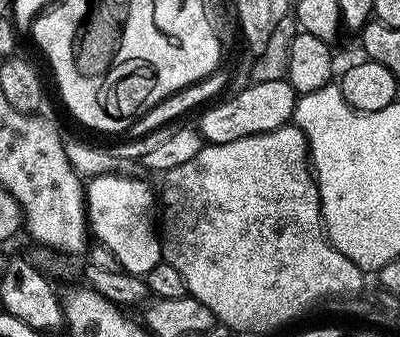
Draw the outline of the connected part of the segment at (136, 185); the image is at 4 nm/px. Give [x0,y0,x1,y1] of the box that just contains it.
[86,173,163,277]

